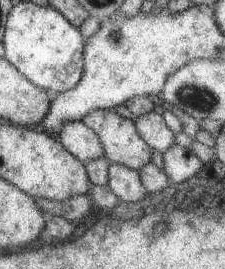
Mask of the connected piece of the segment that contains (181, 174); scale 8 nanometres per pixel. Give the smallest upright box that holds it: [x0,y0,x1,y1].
[163,143,203,182]

